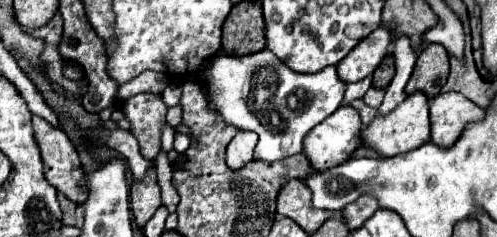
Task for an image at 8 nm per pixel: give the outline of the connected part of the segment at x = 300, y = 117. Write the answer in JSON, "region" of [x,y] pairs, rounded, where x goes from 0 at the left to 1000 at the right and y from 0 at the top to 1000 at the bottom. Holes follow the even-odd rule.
{"region":[[[535,203],[487,245],[439,219],[406,270],[402,312],[414,338],[419,456],[439,473],[455,523],[467,523],[479,549],[511,549],[519,565],[511,667],[535,684],[555,684],[608,641],[612,574],[688,439],[696,371],[696,354],[680,329],[676,278],[652,287],[636,312],[604,312],[584,295],[567,253],[559,253],[559,236],[551,236],[551,219]],[[527,287],[547,287],[555,312],[555,371],[551,388],[543,380],[543,405],[519,397],[515,380],[515,338]],[[600,371],[616,388],[616,414],[596,405]]]}

